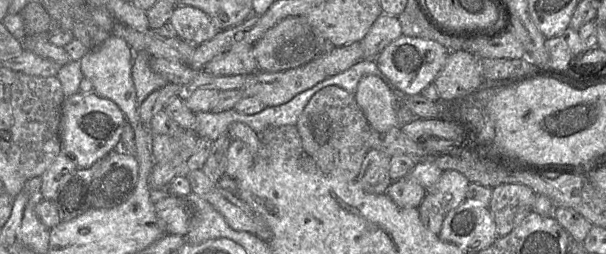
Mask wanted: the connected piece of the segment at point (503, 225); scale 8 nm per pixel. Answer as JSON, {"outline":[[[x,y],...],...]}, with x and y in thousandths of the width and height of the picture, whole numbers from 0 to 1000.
{"outline":[[[827,724],[812,744],[807,823],[823,933],[840,921],[880,835],[884,764],[863,724]]]}

